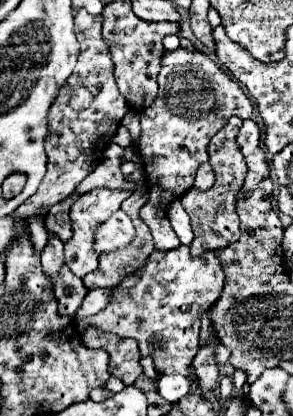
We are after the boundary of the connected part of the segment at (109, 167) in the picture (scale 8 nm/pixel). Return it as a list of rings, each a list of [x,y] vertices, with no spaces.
[[[110,144],[106,148],[106,160],[92,172],[88,174],[88,178],[74,190],[74,194],[84,194],[90,192],[96,186],[106,186],[106,188],[128,188],[128,190],[136,190],[140,188],[138,184],[126,182],[122,172],[120,172],[120,164],[122,164],[122,148],[118,144]]]

